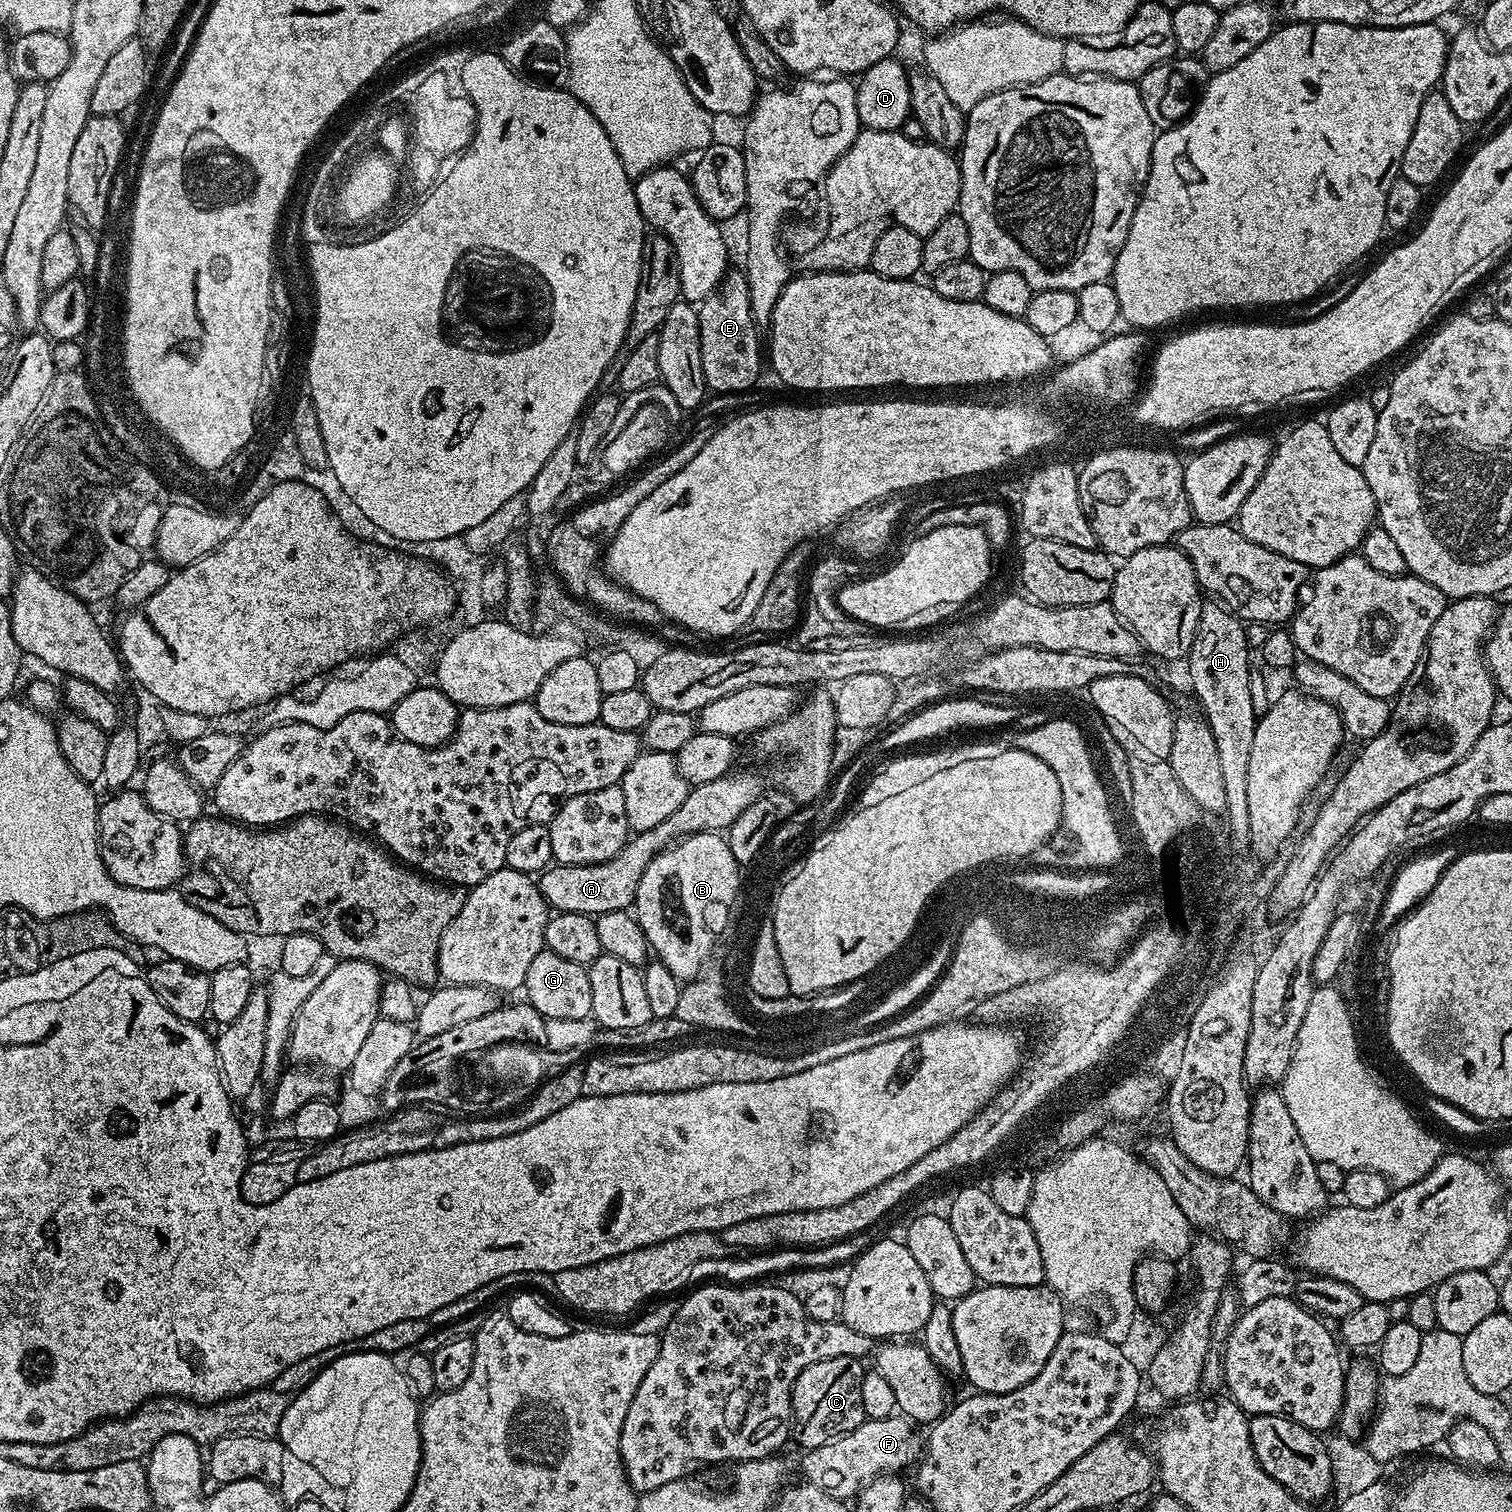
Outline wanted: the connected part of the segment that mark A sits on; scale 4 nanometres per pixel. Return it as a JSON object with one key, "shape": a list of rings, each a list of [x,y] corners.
{"shape":[[[733,771],[722,778],[714,778],[714,782],[702,782],[689,787],[686,802],[670,814],[658,826],[650,826],[650,830],[637,832],[622,850],[601,864],[558,864],[539,873],[540,893],[544,896],[549,909],[570,914],[586,914],[593,918],[602,914],[610,914],[614,910],[628,910],[635,905],[638,894],[638,882],[642,882],[642,874],[646,874],[646,866],[654,862],[660,852],[665,852],[671,845],[686,836],[699,832],[723,833],[755,800],[765,795],[764,784],[756,772]]]}

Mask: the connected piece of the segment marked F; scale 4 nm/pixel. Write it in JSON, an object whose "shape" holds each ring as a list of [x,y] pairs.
{"shape":[[[891,1416],[886,1419],[865,1420],[859,1424],[854,1431],[848,1432],[830,1443],[820,1447],[809,1448],[802,1455],[802,1472],[805,1481],[822,1490],[829,1492],[840,1501],[846,1502],[853,1499],[865,1485],[870,1483],[874,1477],[891,1472],[900,1472],[904,1466],[917,1461],[922,1452],[922,1440],[915,1432],[917,1429],[901,1416]]]}

